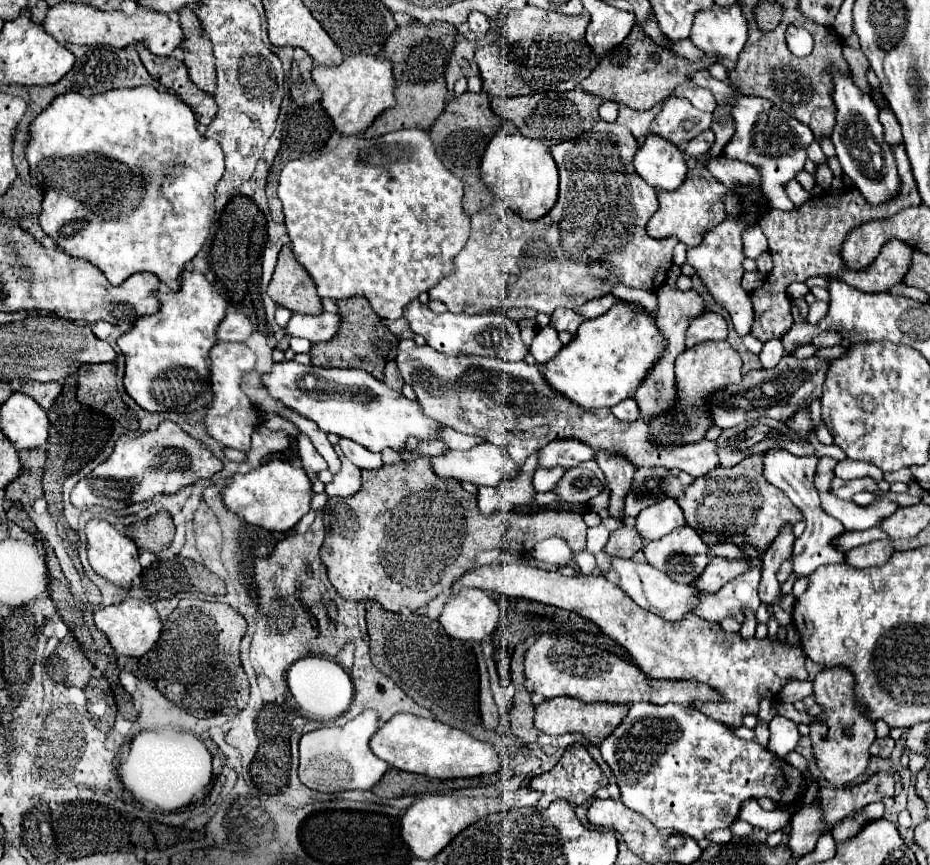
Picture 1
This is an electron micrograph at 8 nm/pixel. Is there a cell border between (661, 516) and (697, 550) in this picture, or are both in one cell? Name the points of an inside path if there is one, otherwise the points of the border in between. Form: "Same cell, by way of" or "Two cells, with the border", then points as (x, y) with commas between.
Two cells, with the border (645, 543), (662, 539), (665, 535), (669, 535), (669, 533), (676, 530), (677, 527), (682, 527), (686, 524)

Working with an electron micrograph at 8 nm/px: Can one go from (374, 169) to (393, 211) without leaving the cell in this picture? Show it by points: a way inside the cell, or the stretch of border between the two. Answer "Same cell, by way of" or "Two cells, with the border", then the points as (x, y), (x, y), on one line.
Same cell, by way of (368, 184), (397, 204), (394, 211)

